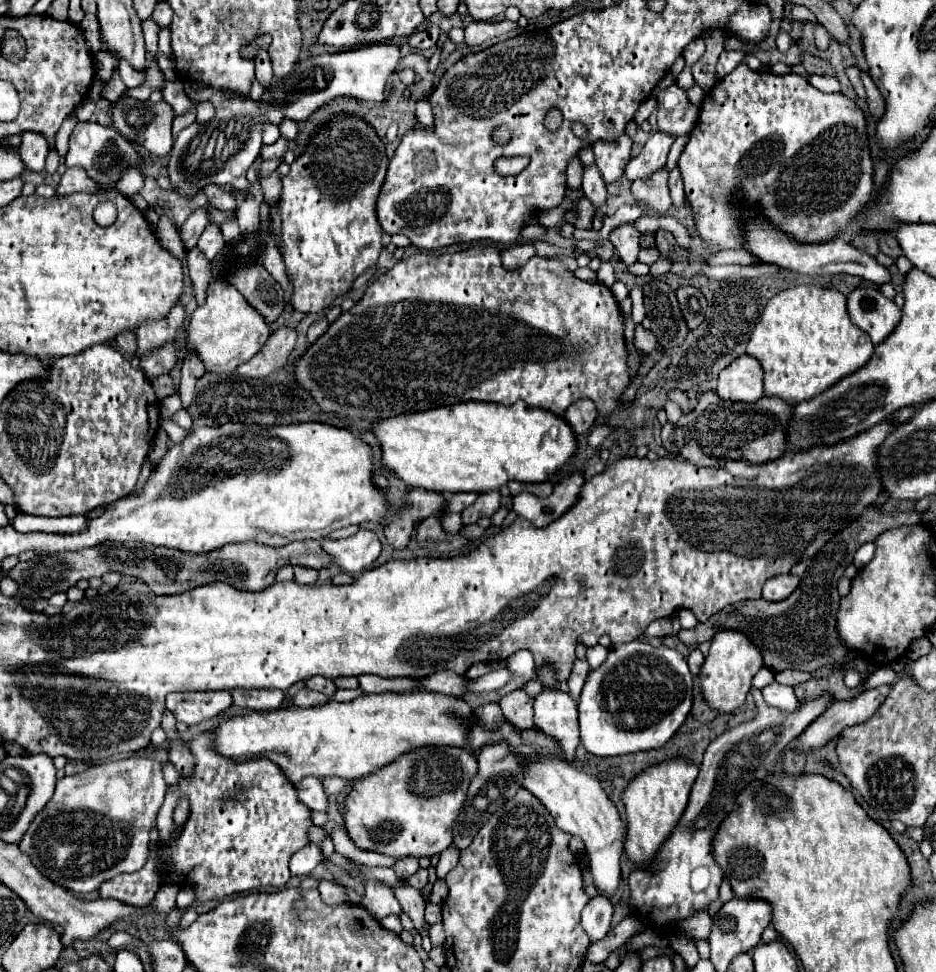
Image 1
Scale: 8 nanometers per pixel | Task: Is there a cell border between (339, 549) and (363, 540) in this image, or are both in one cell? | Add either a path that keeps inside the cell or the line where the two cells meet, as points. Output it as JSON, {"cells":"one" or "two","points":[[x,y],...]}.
{"cells":"one","points":[[351,544]]}

